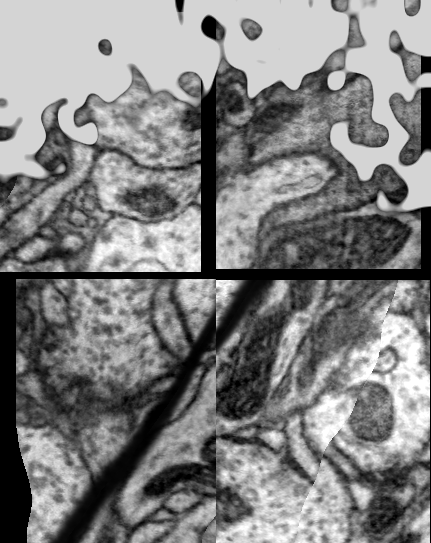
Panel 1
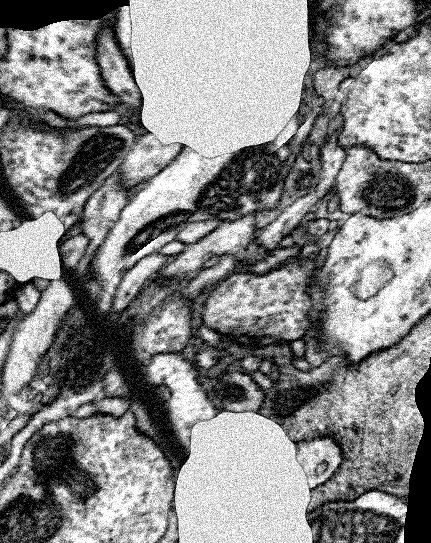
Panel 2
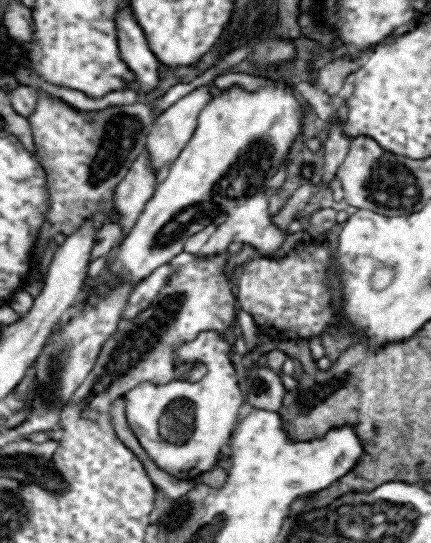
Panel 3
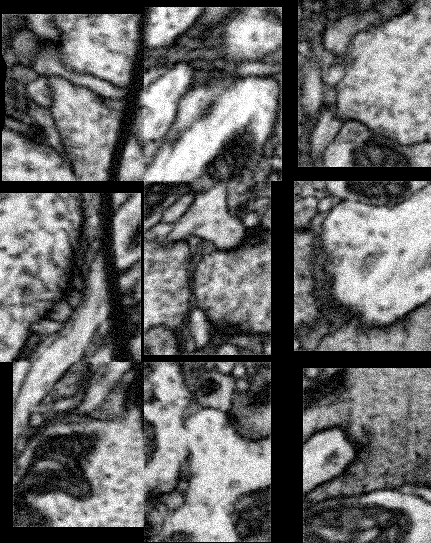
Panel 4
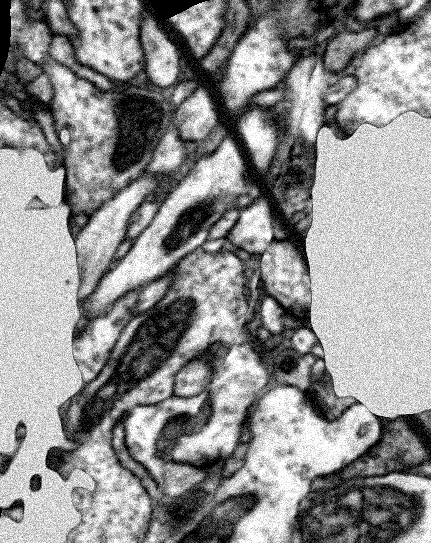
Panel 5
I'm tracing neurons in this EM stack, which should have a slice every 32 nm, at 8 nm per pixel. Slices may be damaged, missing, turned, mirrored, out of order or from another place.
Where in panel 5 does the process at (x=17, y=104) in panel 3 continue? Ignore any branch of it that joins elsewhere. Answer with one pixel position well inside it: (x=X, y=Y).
(x=41, y=88)

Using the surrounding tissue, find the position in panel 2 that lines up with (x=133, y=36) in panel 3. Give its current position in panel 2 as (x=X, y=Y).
(x=117, y=65)

